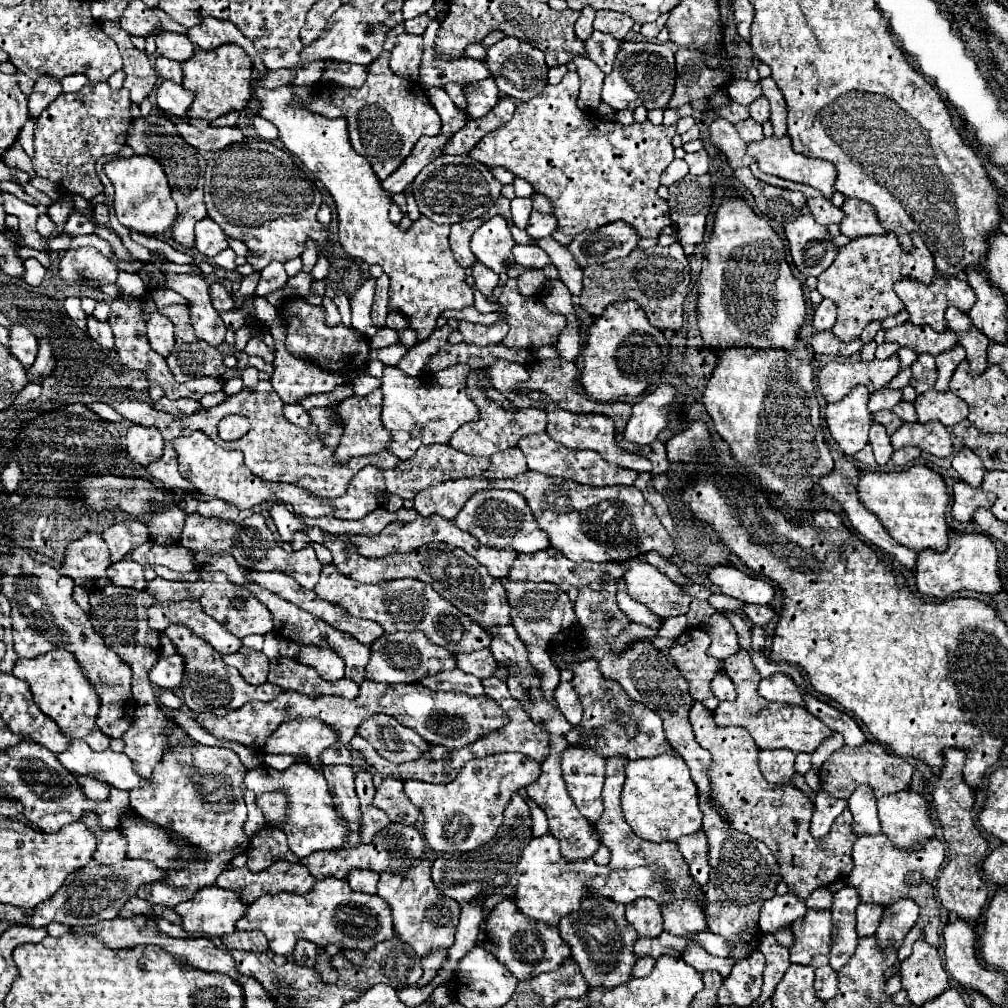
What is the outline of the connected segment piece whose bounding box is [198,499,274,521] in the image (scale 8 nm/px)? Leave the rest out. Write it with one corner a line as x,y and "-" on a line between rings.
210,499
210,501
200,501
198,503
198,511
206,513
206,515
216,515
220,519
230,519
230,521
243,521
246,518
249,518
250,515
254,515
256,511
260,513
262,509
272,509
274,503
270,505
264,505
264,507
254,507
254,509
238,509
230,503
224,503
222,499

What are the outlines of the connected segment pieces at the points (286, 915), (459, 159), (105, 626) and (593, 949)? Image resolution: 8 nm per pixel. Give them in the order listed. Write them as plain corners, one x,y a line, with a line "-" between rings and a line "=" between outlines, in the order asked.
326,877
306,893
276,893
262,895
248,905
246,915
238,921
238,931
262,931
276,955
292,955
298,939
308,939
316,945
338,945
340,949
358,949
368,953
374,945
394,937
390,907
378,895
352,891
346,879
=
468,155
436,157
430,165
426,165
426,169
418,173
412,183
412,195
420,213
442,225
454,225
458,221
482,217
500,197
500,189
502,185
492,177
490,169
=
108,585
106,589
102,589
98,593
90,593
90,619
92,619
94,631
100,637
104,637
106,647
116,651
122,657
122,661
126,661
132,667
134,681
146,681
148,669
160,657
162,633
152,631
146,621
150,605
154,605
154,597
148,591
=
588,895
578,911
562,917
562,921
558,923
560,937
570,945
572,959
580,965
580,971
590,989
608,989
612,985
620,985
632,979
632,969
638,961
634,953
638,933
626,921
624,909
624,905
614,903
612,899

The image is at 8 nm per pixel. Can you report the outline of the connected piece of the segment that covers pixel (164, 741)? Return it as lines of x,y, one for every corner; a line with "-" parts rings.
132,687
132,695
134,695
134,701
138,705
136,705
136,713
134,713
134,725
122,735
122,739
126,741
124,751
134,761
134,769
138,769
138,773
144,779
150,779
154,765
158,761
162,761
162,757
164,757
166,749
170,749
170,745
172,747
184,747
186,745
186,749
190,749
198,743
194,739
190,739
188,733
178,723
174,723
174,719
170,719
166,715
166,711
158,705
158,697
156,697
154,687

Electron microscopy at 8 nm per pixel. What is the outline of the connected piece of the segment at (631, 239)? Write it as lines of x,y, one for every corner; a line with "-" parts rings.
614,221
576,235
568,245
568,251
574,255
580,267
586,267
626,257
636,247
636,243
638,237
634,237
634,229
630,229
630,225
624,221

